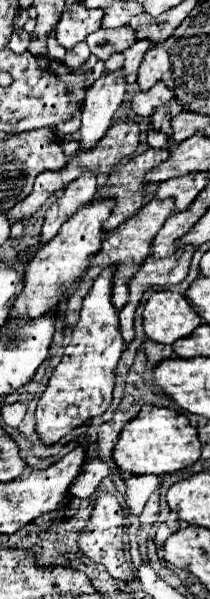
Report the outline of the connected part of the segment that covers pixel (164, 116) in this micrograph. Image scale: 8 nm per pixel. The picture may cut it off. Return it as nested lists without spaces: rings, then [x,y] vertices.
[[[173,97],[167,105],[157,107],[155,117],[153,117],[153,127],[159,129],[159,131],[165,133],[165,135],[171,135],[171,125],[169,125],[169,121],[171,121],[171,117],[173,117],[175,113],[179,113],[179,111],[181,111],[181,101],[179,101],[177,97]]]

